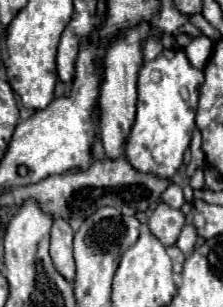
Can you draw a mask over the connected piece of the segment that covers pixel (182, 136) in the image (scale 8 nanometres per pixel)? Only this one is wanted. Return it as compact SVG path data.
M180 47L164 49L154 61L144 63L138 77L136 123L126 145L126 159L134 169L154 173L164 179L172 177L180 169L184 151L190 147L192 131L196 127L194 115L202 83L202 69L196 69Z

